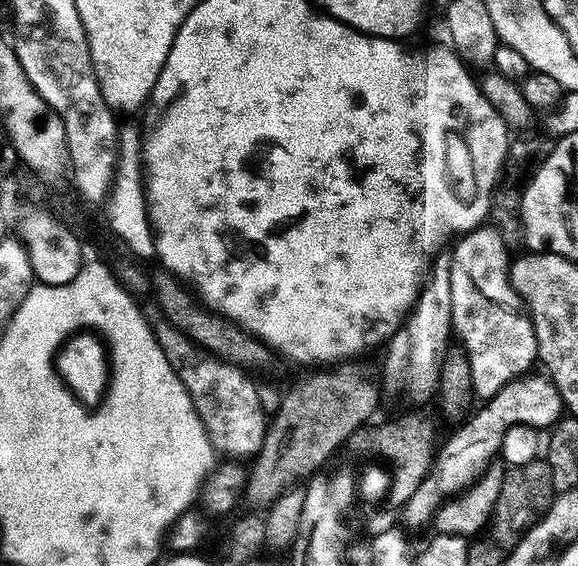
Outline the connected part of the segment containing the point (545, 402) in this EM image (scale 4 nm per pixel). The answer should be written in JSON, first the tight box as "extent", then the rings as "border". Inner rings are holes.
{"extent":[416,374,562,517],"border":[[[524,374],[519,378],[509,379],[512,380],[509,384],[508,381],[501,383],[500,389],[493,396],[487,397],[472,415],[457,427],[460,429],[441,446],[436,460],[434,456],[435,471],[425,476],[424,481],[416,487],[416,508],[424,508],[424,512],[435,517],[441,505],[453,495],[452,487],[456,487],[456,490],[471,487],[488,464],[501,455],[503,436],[510,427],[530,424],[537,430],[548,430],[561,419],[562,401],[556,391],[556,385],[543,375],[532,375]]]}

